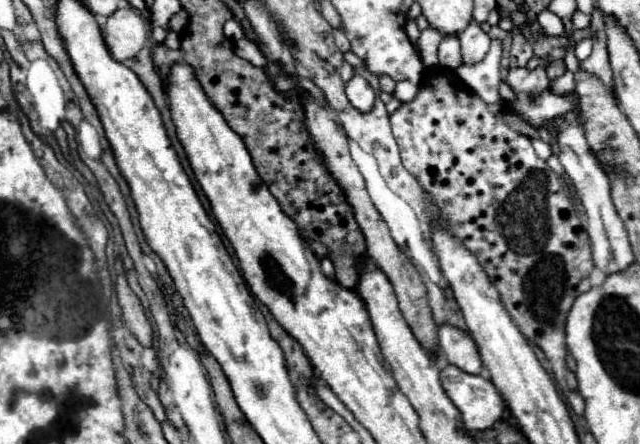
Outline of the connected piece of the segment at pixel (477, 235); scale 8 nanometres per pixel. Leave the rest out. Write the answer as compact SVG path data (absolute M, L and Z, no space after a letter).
M426 67L418 95L390 113L392 135L398 143L402 163L418 179L422 189L428 189L434 205L444 213L444 217L448 217L452 233L456 233L456 237L460 237L460 241L476 253L478 261L484 265L484 271L492 277L496 289L500 289L500 297L508 313L524 337L544 351L564 397L576 415L582 415L584 399L576 389L574 373L566 367L568 349L564 341L564 327L574 299L592 287L590 273L594 263L588 233L578 219L560 177L534 153L532 141L526 135L512 131L504 123L504 101L484 103L474 91L460 85L454 75L438 73L452 71Z

